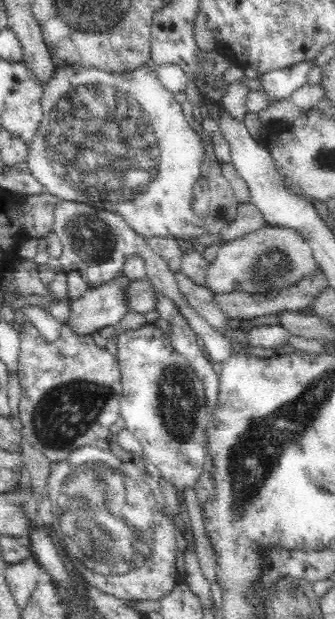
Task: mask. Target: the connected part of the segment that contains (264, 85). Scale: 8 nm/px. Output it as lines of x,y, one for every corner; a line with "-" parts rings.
304,61
287,68
267,71
258,77
261,83
259,90
269,103
289,99
296,89
307,83
310,69
311,61

